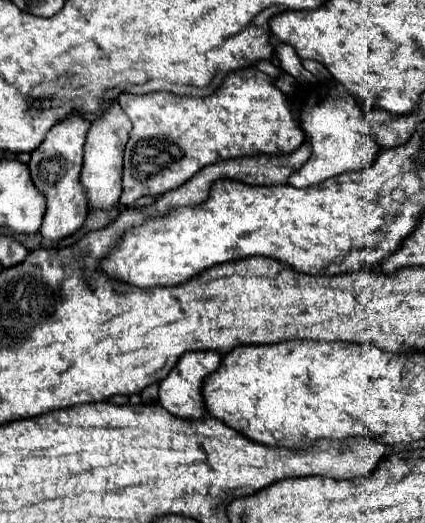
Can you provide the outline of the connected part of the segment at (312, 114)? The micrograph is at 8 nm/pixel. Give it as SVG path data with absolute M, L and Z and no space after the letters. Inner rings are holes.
M338 81L322 83L310 93L302 107L302 125L308 137L308 145L312 145L312 155L298 171L288 177L288 183L294 187L310 187L340 173L360 171L368 167L380 151L368 121L364 121L364 113L358 101Z

